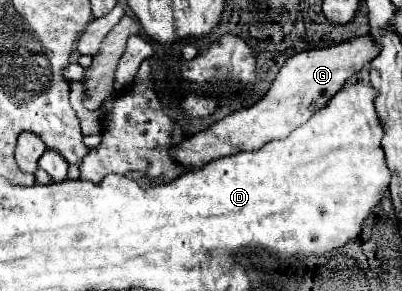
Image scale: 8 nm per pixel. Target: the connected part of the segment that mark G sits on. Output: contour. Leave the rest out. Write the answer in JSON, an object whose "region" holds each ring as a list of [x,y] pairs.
{"region":[[[364,34],[328,48],[314,48],[290,56],[290,60],[286,60],[280,68],[274,84],[270,86],[264,98],[260,98],[250,108],[232,112],[230,116],[198,132],[196,136],[174,144],[170,148],[172,160],[184,166],[186,170],[198,170],[216,158],[238,154],[244,150],[256,150],[270,140],[288,136],[288,132],[304,124],[316,110],[328,104],[328,100],[344,86],[344,82],[358,70],[362,70],[366,64],[370,64],[378,54],[378,40],[374,40],[372,34]]]}

